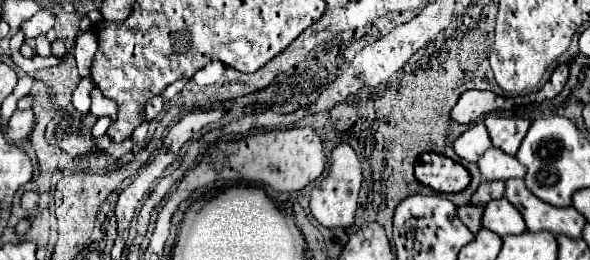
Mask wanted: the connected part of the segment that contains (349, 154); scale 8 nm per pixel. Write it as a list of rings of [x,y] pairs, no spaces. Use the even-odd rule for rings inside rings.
[[[338,144],[332,150],[332,166],[328,176],[320,178],[318,184],[312,188],[310,196],[310,210],[312,216],[326,228],[350,228],[354,226],[354,214],[358,208],[358,192],[362,184],[362,170],[360,160],[350,144]]]

